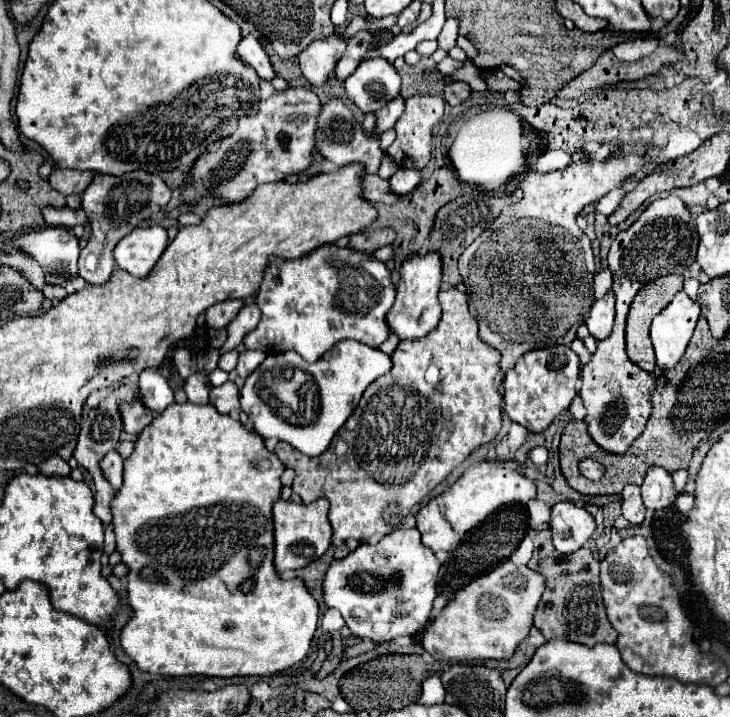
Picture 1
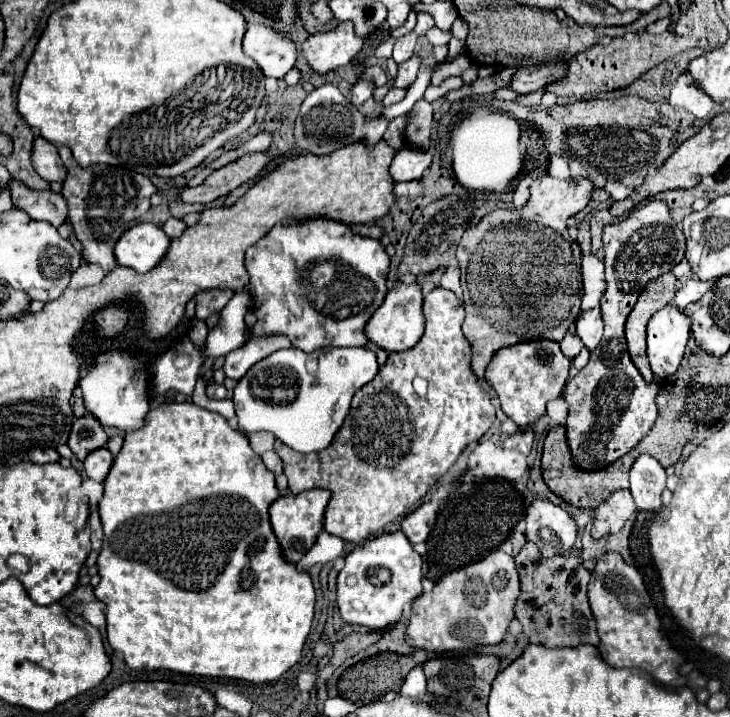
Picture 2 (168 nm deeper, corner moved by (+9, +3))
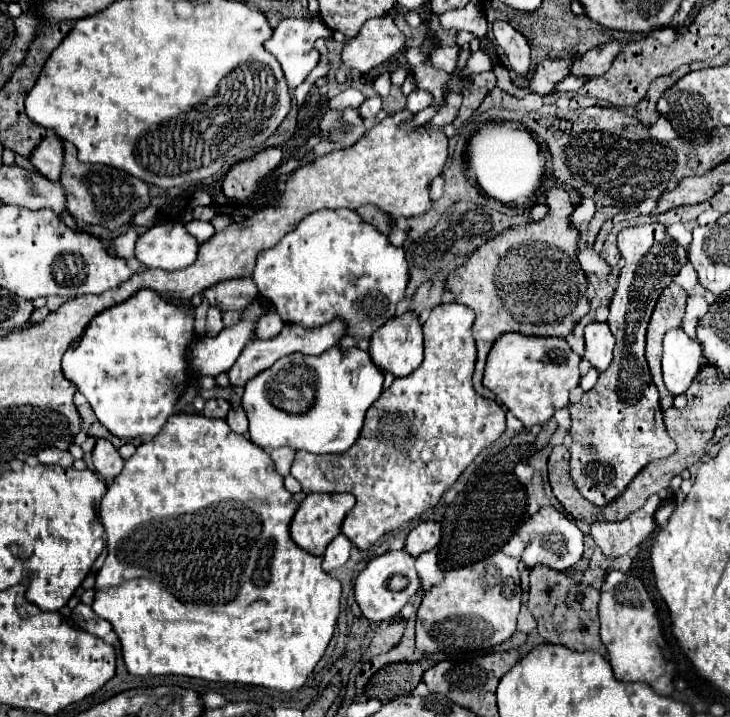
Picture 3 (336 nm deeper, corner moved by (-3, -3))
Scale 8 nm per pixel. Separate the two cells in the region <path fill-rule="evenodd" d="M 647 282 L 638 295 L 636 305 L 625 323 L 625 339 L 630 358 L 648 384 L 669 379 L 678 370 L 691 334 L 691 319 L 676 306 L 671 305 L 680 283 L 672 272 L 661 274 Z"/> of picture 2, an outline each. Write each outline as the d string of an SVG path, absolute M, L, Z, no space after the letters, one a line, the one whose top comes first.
M672 272L661 275L647 282L640 291L636 305L633 306L625 323L628 353L632 363L648 384L654 384L656 379L647 356L647 324L655 312L672 303L680 283Z
M671 304L658 310L647 324L647 356L656 382L678 370L691 334L691 319Z

